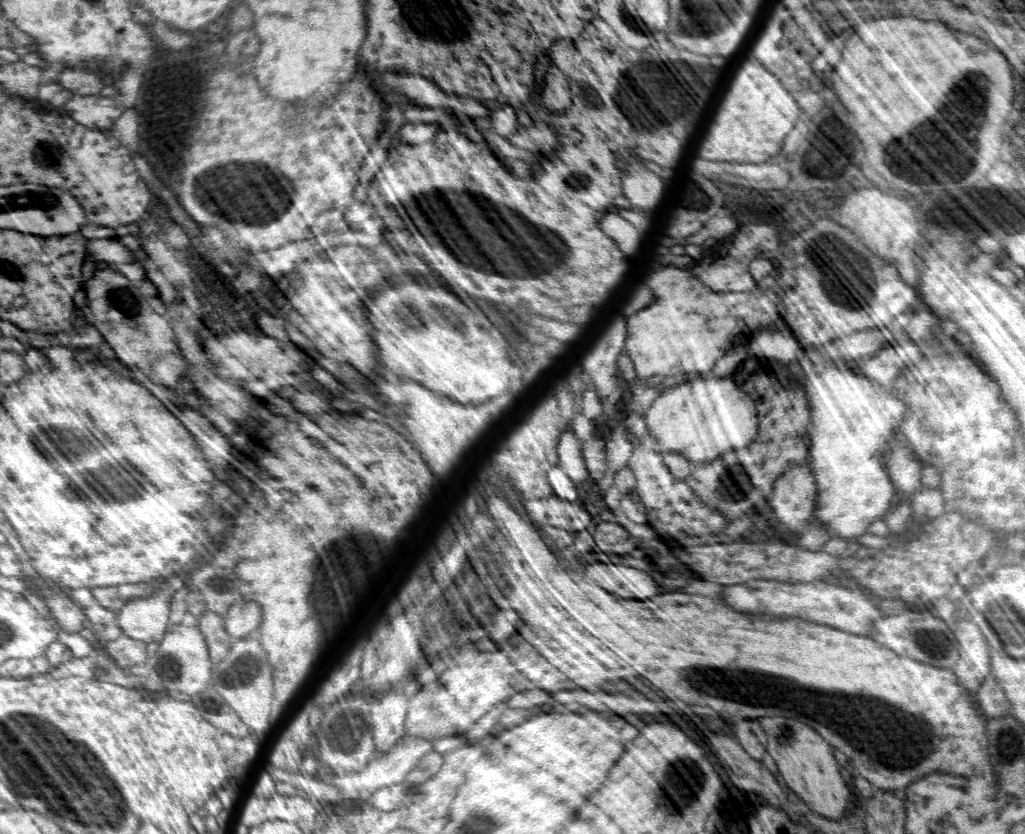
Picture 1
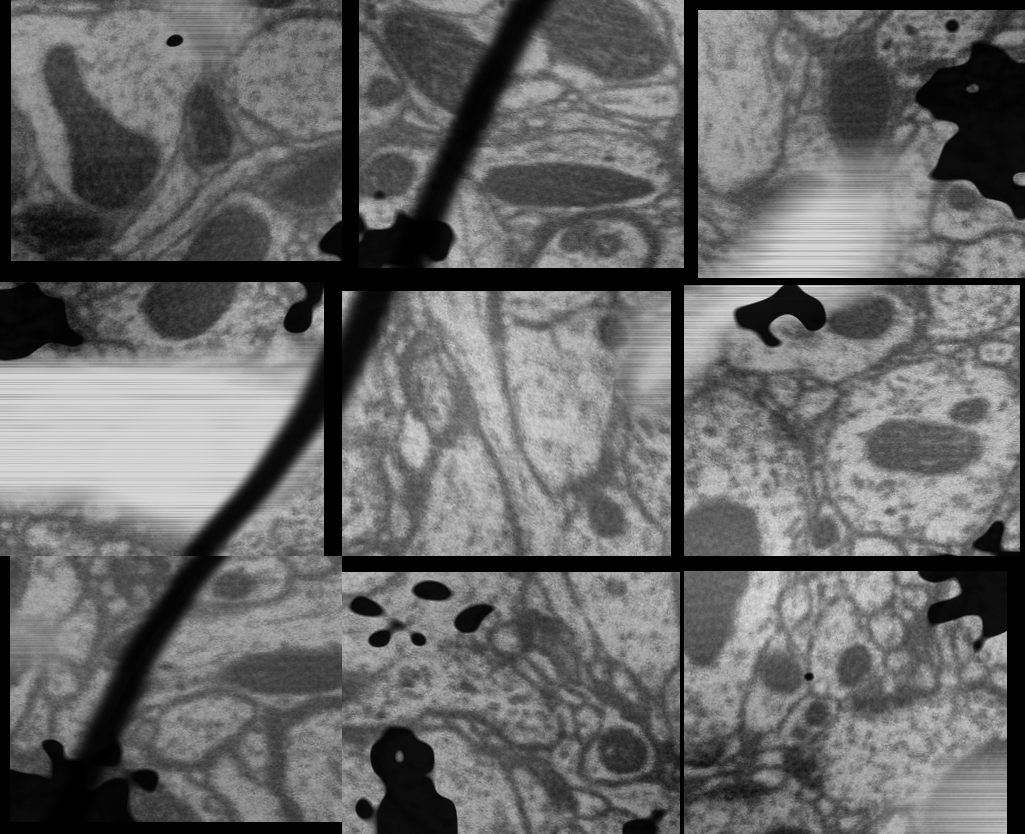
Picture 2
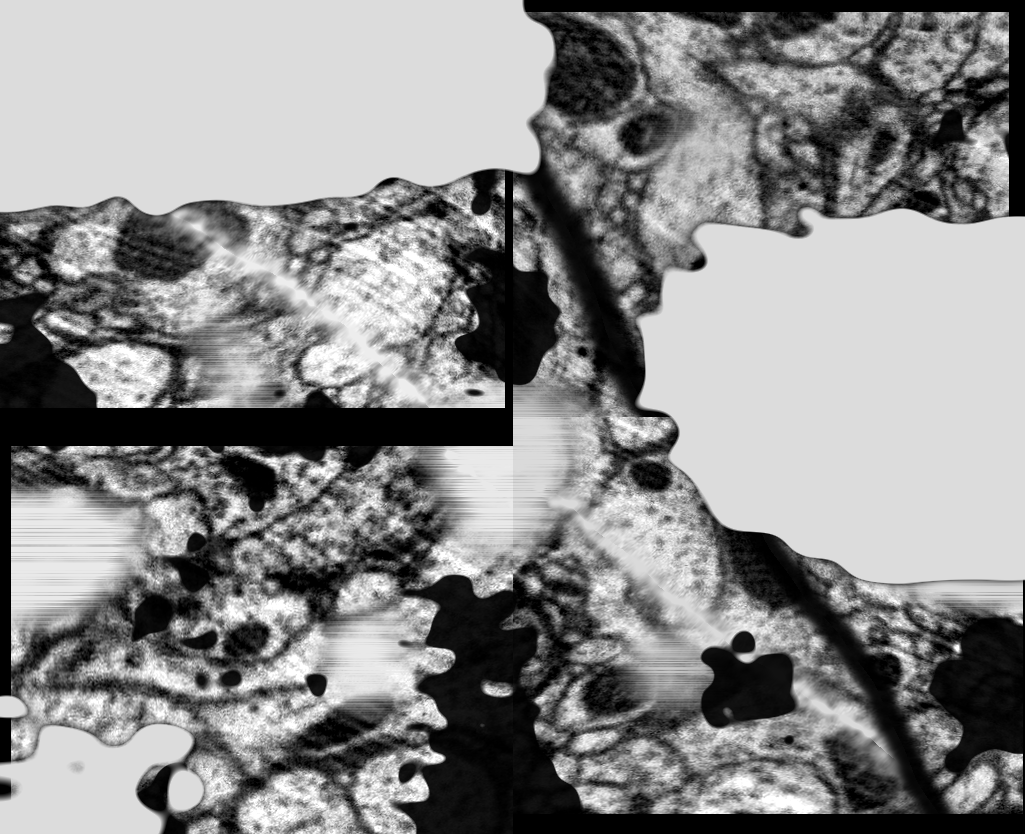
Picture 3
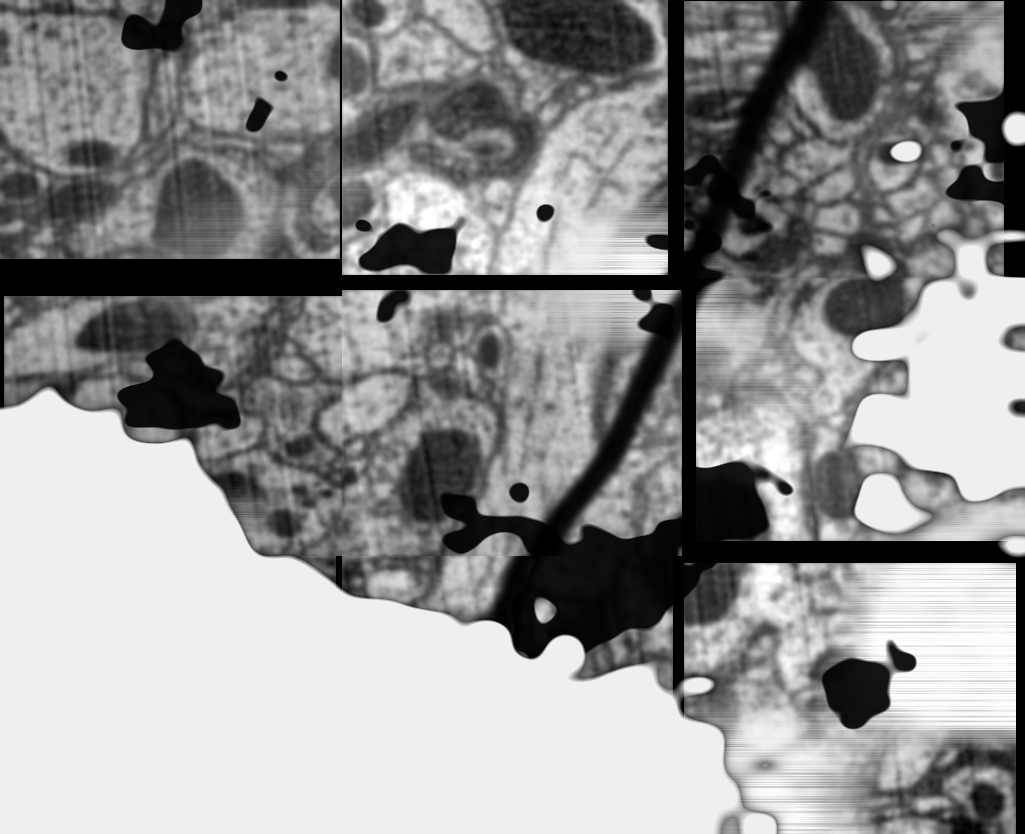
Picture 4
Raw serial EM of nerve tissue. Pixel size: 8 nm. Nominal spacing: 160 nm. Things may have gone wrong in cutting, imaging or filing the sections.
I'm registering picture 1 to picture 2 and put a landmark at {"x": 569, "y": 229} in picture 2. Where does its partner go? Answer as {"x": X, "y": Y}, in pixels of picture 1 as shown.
{"x": 451, "y": 285}

